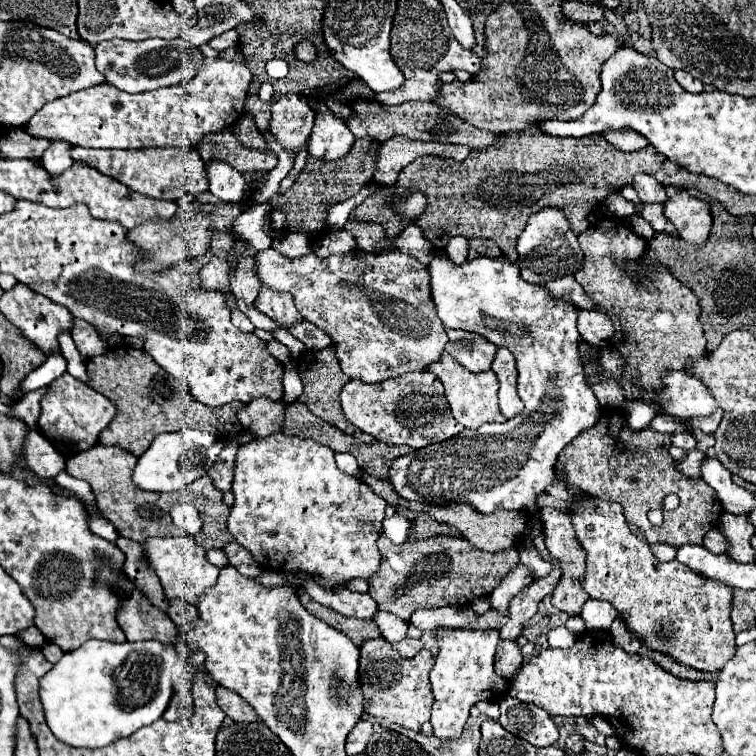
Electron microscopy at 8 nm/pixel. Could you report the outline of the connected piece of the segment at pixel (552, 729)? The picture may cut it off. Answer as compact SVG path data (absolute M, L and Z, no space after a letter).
M503 696L501 704L501 726L515 736L521 736L533 746L551 746L557 738L557 726L551 716L539 706L525 704L513 696Z

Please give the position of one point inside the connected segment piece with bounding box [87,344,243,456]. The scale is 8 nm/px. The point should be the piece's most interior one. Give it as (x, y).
(150, 403)

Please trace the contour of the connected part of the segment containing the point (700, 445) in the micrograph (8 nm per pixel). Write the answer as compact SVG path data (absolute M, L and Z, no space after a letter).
M693 430L693 436L697 440L697 449L706 452L707 449L711 448L715 444L715 438L713 434L705 434L701 430Z

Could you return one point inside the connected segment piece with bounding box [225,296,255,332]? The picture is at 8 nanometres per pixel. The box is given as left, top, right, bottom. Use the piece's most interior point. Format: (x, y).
(238, 318)

